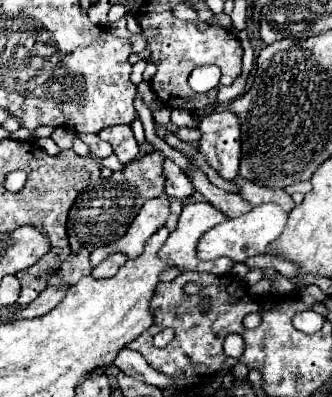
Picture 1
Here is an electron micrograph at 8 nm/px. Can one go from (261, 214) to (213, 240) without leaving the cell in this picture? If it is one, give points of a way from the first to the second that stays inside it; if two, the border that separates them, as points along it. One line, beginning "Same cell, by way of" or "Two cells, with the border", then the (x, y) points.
Same cell, by way of (232, 236)

